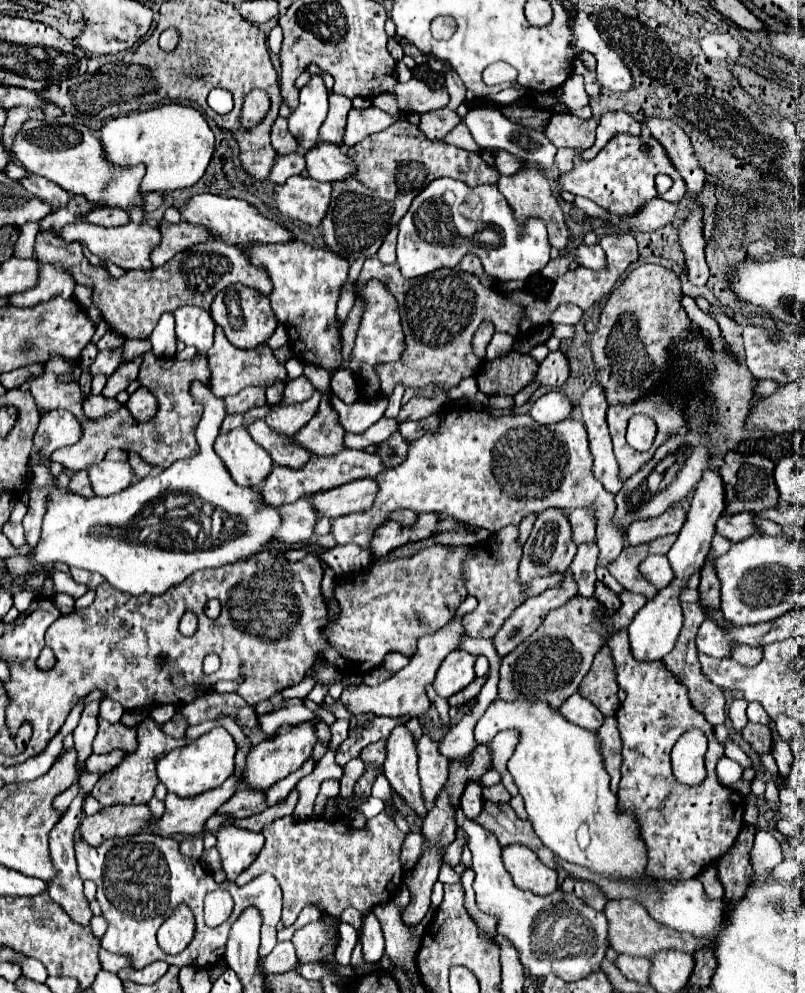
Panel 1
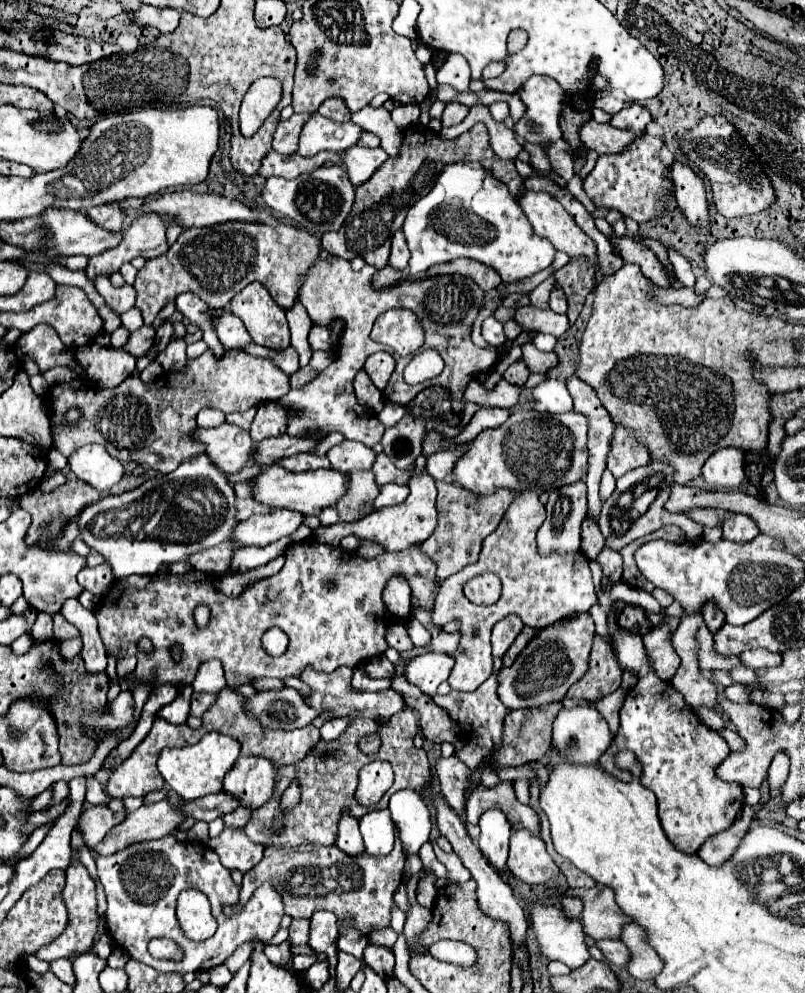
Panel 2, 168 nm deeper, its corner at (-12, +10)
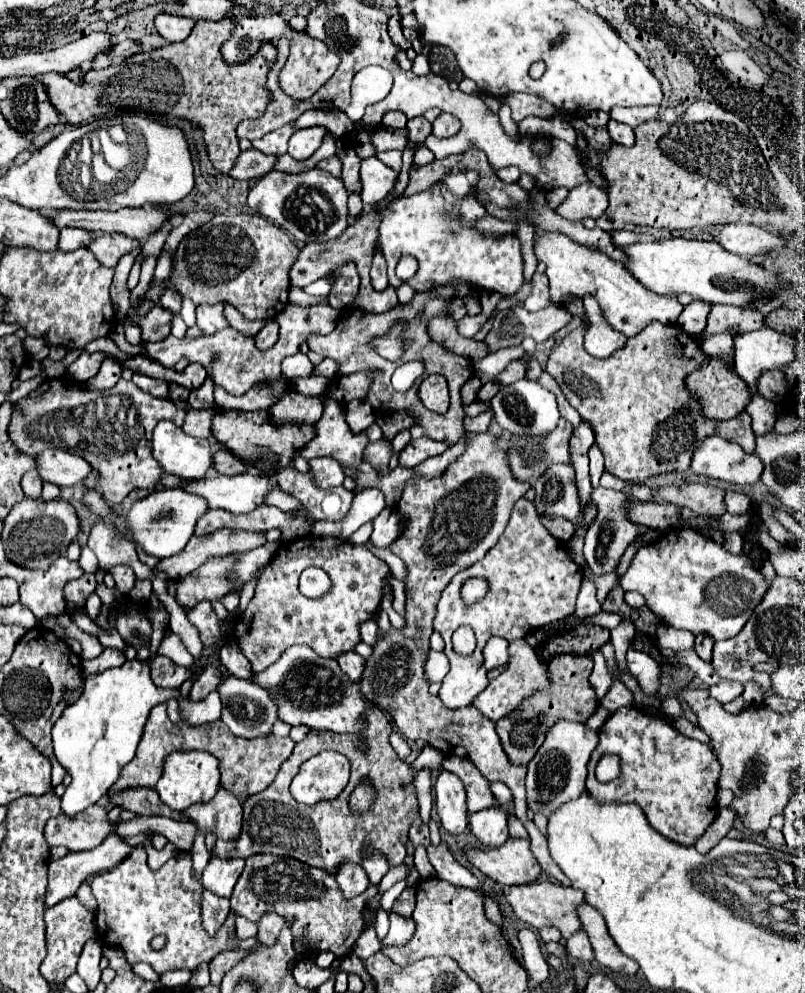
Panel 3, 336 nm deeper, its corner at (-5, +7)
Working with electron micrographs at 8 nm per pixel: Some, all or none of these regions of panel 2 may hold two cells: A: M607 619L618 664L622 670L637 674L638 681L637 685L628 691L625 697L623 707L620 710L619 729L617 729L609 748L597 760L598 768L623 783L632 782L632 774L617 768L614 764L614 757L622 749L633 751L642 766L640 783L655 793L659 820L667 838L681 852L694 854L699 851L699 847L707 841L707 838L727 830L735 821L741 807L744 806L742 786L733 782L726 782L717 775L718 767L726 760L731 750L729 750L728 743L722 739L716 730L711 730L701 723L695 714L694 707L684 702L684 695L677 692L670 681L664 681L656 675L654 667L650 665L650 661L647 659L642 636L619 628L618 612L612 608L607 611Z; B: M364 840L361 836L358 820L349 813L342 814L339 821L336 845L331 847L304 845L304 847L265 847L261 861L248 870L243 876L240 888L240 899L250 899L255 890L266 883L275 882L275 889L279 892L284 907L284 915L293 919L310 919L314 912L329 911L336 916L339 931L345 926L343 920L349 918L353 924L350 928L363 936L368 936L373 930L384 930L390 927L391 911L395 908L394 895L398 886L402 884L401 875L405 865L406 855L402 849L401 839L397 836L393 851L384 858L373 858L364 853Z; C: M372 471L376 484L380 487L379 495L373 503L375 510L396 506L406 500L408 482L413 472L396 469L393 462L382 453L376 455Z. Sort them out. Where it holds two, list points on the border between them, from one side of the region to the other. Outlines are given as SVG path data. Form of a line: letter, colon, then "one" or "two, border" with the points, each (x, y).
A: one
B: two, border (335, 845), (351, 856), (358, 856), (364, 853)
C: two, border (407, 485), (388, 481), (380, 487)

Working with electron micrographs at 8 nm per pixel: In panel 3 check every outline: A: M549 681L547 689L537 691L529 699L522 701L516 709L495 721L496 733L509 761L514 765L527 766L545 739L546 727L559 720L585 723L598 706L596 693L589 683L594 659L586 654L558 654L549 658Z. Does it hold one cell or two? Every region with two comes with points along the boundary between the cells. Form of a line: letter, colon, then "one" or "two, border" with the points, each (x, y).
A: one

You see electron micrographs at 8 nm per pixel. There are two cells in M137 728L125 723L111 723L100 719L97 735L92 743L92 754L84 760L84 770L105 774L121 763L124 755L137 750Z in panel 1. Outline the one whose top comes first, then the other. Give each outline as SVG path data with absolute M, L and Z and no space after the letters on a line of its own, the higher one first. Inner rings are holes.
M100 719L97 735L92 743L92 753L108 755L123 751L124 755L133 754L137 750L137 728L125 723L111 723Z
M123 751L112 752L108 755L98 755L92 753L87 759L84 760L83 768L84 770L89 770L97 774L105 774L105 772L110 772L113 768L116 768L119 763L121 763L124 757Z

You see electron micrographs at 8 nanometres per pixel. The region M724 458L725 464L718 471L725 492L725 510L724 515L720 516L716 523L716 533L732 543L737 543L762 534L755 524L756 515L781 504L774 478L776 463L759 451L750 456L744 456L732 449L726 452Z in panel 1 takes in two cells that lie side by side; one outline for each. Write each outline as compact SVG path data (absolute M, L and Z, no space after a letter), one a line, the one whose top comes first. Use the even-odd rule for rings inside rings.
M732 449L726 452L724 458L725 464L718 470L725 492L724 515L735 515L740 512L753 512L760 515L763 511L781 504L774 478L776 463L772 462L770 457L766 457L759 451L750 456L744 456Z
M740 512L735 515L722 515L716 523L716 533L732 543L742 542L747 538L762 534L755 524L756 514Z

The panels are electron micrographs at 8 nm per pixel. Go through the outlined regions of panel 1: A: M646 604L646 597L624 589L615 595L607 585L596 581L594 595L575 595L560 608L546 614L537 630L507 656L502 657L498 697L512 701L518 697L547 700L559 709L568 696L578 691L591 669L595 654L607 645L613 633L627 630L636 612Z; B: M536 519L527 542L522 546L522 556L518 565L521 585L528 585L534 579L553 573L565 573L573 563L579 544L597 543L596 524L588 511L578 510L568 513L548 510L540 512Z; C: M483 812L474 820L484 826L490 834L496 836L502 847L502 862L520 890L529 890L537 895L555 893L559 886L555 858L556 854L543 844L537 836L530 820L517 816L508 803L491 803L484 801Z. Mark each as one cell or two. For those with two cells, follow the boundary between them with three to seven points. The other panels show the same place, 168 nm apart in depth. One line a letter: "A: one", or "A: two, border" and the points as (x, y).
A: two, border (594, 594), (609, 609), (616, 609), (618, 607), (620, 603), (618, 595)
B: two, border (568, 513), (567, 524), (570, 527), (571, 538), (577, 545)
C: two, border (502, 848), (511, 843), (520, 843), (530, 848), (549, 867), (555, 870)

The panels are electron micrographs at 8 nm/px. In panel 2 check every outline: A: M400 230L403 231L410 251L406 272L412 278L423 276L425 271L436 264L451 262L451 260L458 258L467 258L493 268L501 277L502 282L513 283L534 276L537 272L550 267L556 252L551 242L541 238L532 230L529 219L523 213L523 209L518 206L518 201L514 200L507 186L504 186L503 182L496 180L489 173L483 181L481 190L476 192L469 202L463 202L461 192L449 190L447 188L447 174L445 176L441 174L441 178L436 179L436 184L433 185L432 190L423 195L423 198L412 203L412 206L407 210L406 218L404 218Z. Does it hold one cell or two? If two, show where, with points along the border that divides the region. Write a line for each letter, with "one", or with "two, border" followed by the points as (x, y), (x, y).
A: one

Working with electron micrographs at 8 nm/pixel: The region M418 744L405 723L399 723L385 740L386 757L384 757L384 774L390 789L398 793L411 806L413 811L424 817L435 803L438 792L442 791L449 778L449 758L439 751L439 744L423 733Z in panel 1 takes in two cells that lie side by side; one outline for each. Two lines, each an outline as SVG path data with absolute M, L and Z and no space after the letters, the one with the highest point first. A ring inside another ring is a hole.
M399 723L385 740L384 774L390 789L398 793L413 811L424 817L428 812L420 792L418 744L405 723Z
M422 735L418 741L418 775L421 795L430 808L449 778L450 760L439 751L439 744L431 736Z

